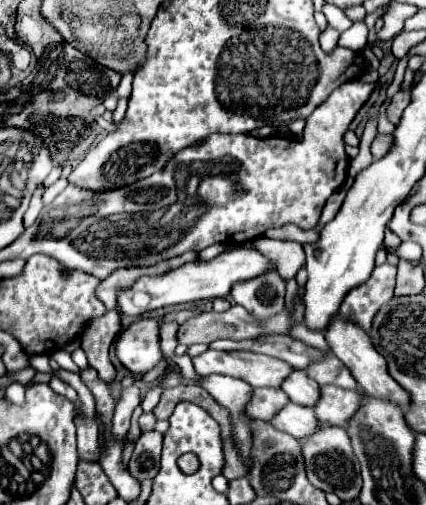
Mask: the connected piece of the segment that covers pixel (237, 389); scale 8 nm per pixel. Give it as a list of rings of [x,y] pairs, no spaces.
[[[211,375],[205,377],[201,383],[201,387],[205,387],[211,397],[221,403],[223,407],[229,409],[231,413],[231,421],[235,425],[233,435],[237,439],[237,447],[241,451],[241,457],[245,459],[247,465],[251,465],[249,461],[249,451],[251,451],[251,433],[249,433],[249,417],[245,415],[245,405],[251,397],[253,387],[247,385],[241,379],[233,379],[233,377],[223,377],[223,375]]]

